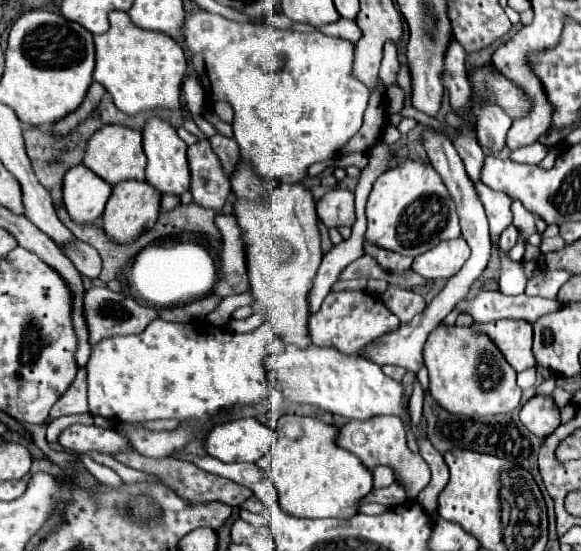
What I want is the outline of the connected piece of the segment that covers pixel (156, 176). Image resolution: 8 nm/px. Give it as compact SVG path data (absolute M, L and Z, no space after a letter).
M154 117L146 123L144 131L144 153L148 157L148 167L146 167L146 181L158 189L162 195L170 193L170 195L182 195L184 191L190 189L190 169L188 169L188 161L186 161L186 143L176 135L176 129Z

